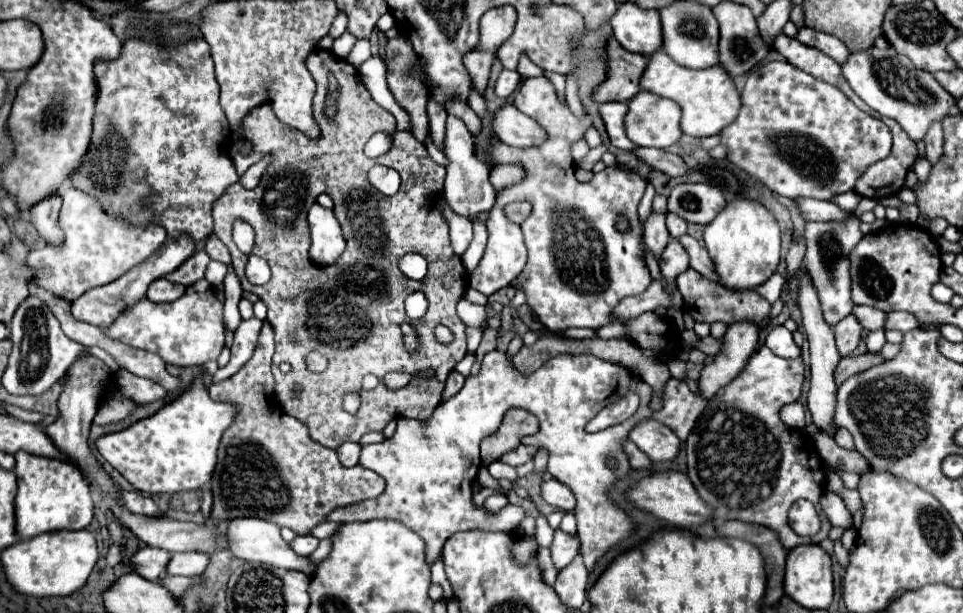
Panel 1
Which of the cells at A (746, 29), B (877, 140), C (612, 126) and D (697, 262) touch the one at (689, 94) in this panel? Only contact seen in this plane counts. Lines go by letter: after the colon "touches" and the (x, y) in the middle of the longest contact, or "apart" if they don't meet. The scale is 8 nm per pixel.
A: touches (727, 72)
B: touches (736, 115)
C: apart
D: apart

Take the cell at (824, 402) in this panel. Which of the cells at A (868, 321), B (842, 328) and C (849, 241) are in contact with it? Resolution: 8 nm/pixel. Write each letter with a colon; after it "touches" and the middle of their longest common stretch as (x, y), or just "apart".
A: apart
B: touches (835, 343)
C: touches (818, 299)

